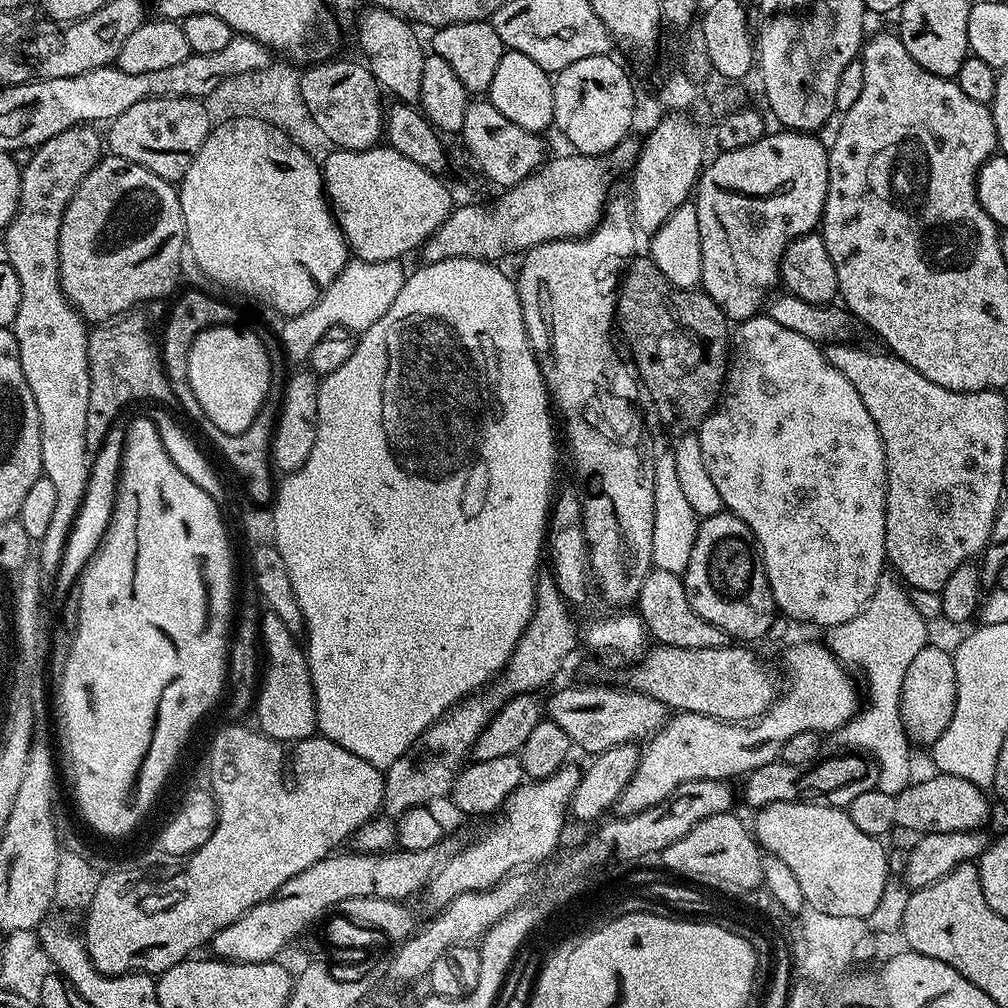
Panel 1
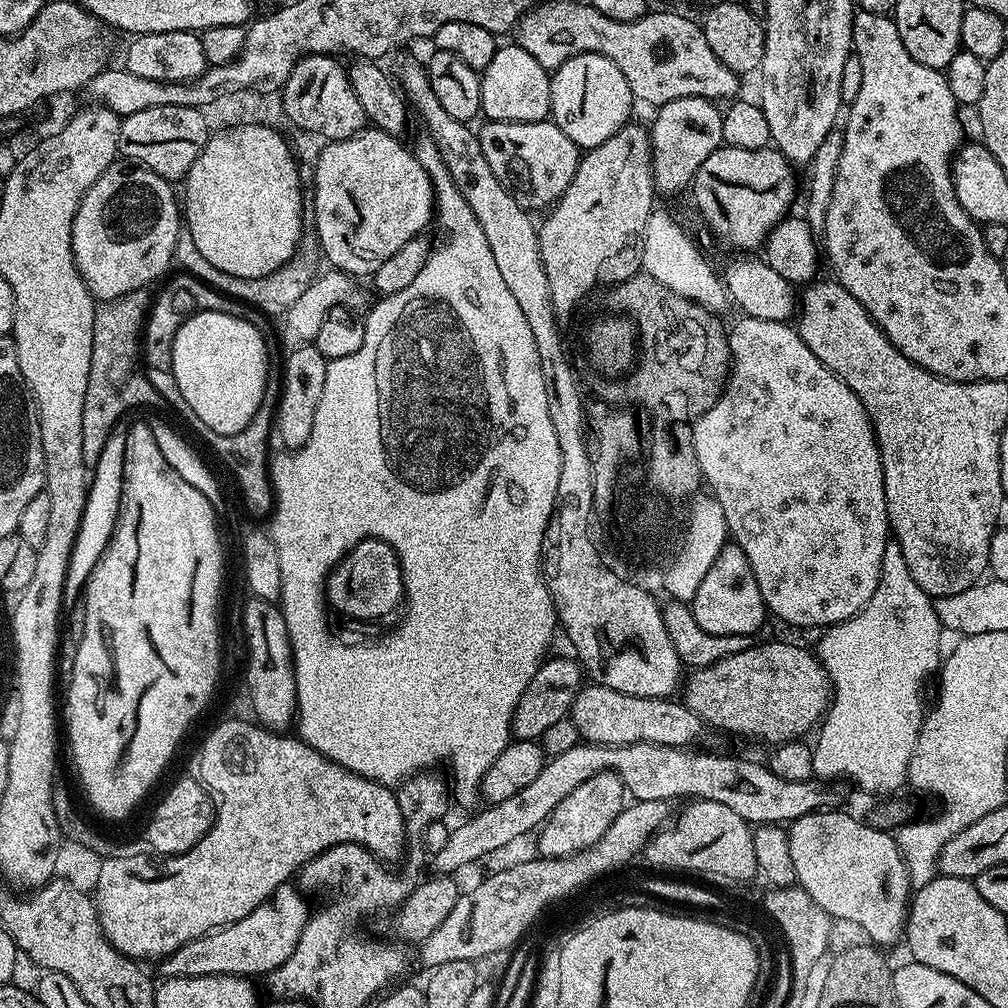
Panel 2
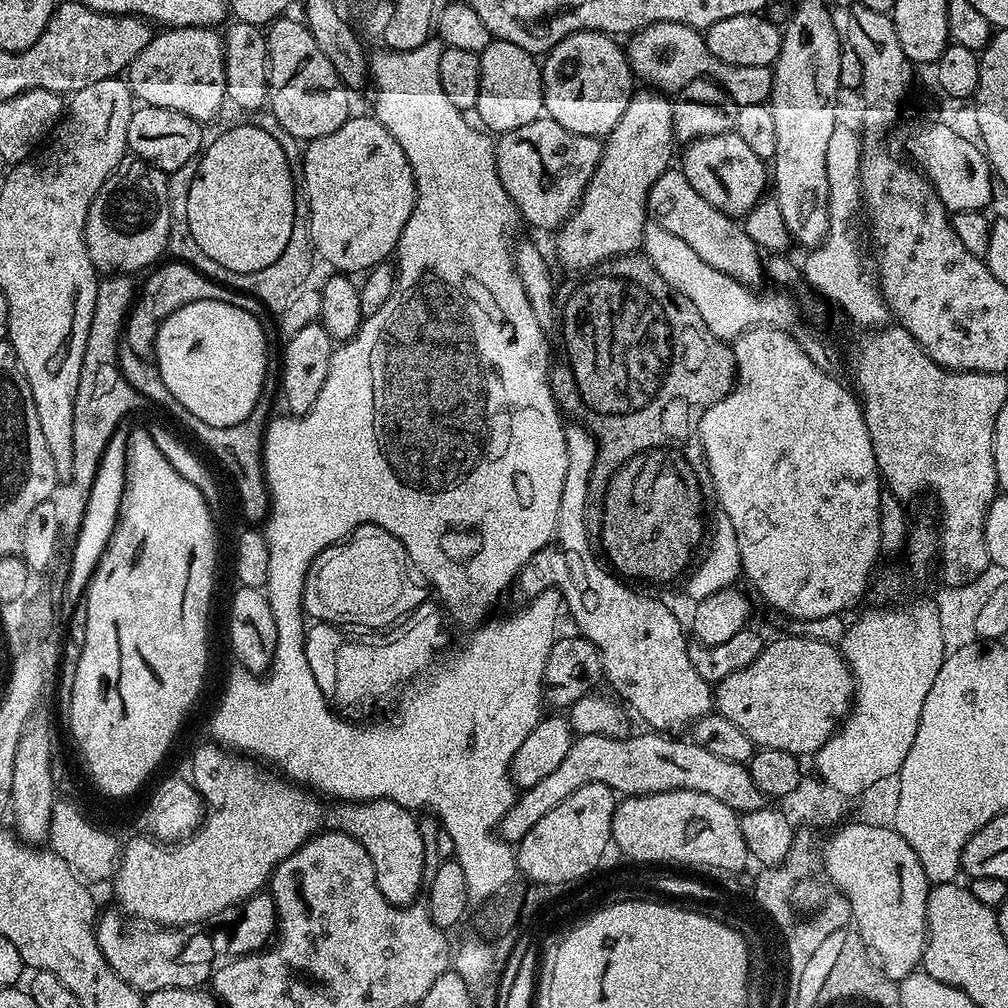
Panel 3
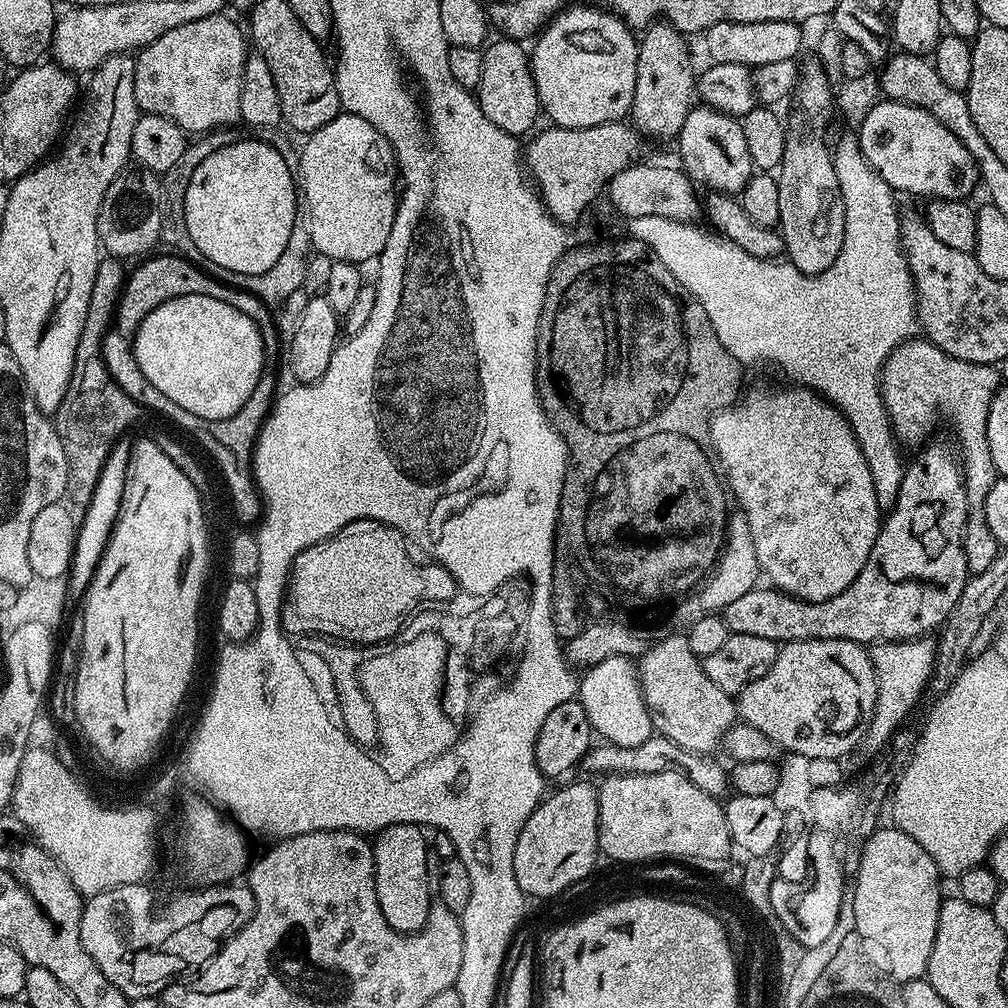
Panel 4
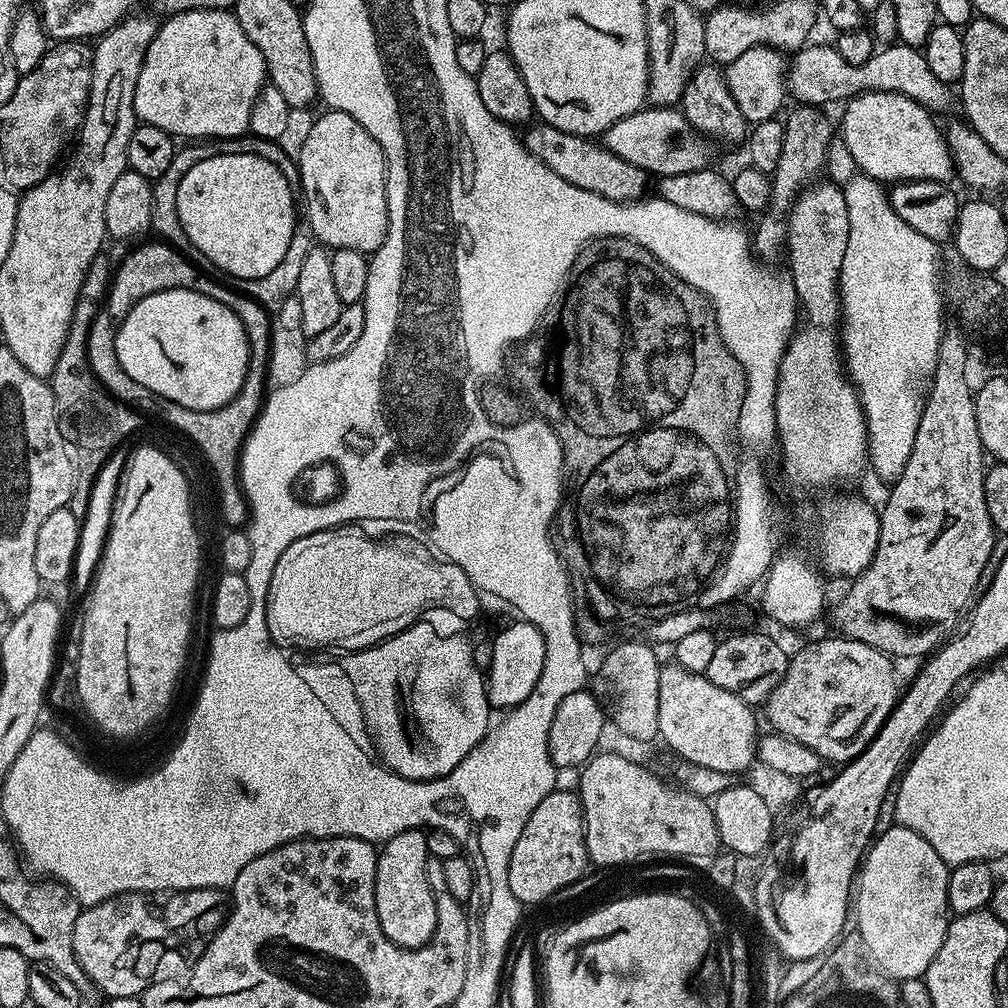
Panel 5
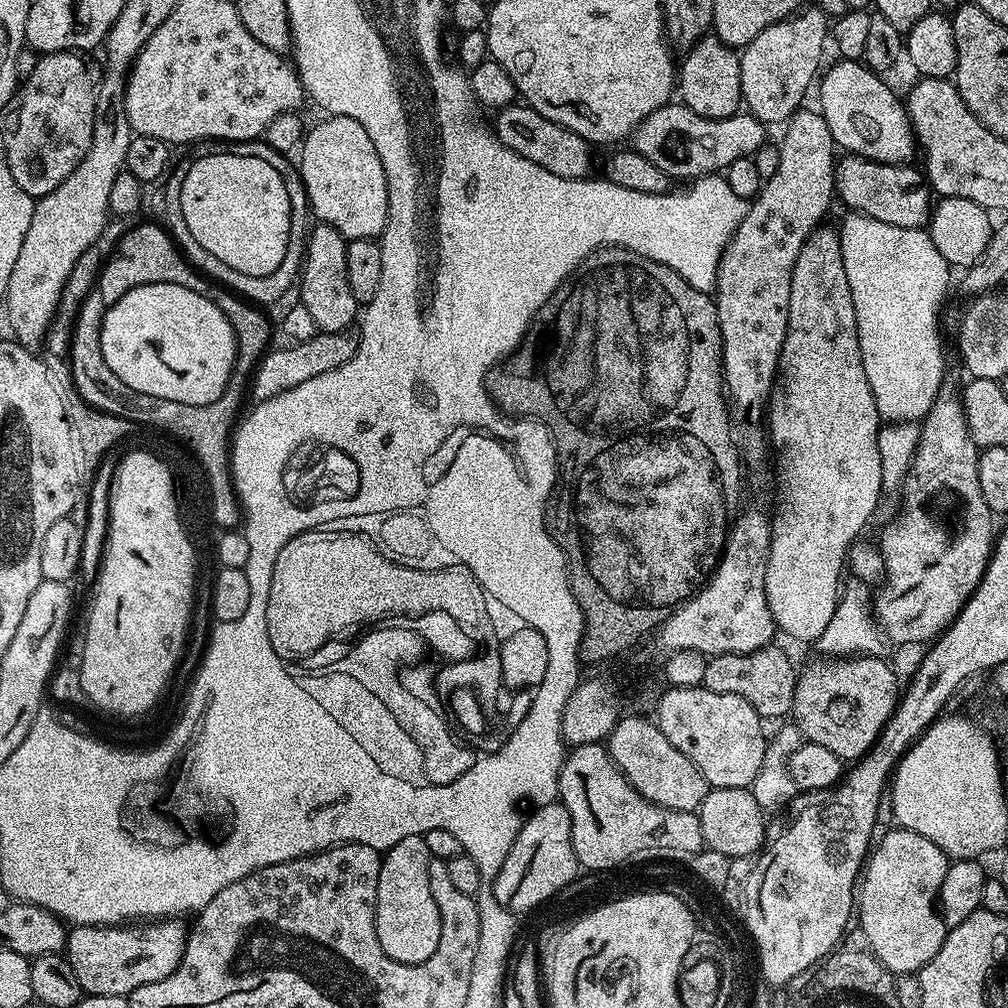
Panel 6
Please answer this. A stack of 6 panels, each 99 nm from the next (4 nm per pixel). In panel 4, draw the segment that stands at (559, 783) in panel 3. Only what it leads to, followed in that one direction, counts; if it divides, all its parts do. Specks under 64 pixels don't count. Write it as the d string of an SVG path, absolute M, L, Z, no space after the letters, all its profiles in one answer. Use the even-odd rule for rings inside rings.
M654 734L646 738L642 746L627 748L607 742L597 743L588 749L588 754L582 761L582 768L588 772L600 772L599 774L658 774L678 769L683 776L690 778L690 782L694 782L694 786L698 786L698 790L706 790L706 794L720 798L729 791L730 776L716 758L712 754L687 752L685 748L679 748L674 742L670 742L670 738Z

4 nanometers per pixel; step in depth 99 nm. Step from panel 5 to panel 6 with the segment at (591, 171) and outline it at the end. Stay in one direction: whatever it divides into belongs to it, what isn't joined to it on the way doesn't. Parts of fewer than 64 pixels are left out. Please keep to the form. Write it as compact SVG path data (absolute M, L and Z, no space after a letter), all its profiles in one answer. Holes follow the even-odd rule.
M513 102L499 109L495 116L496 137L506 146L510 146L510 150L522 154L522 158L542 166L542 170L550 170L550 174L558 174L558 178L583 180L589 175L588 167L592 164L591 158L588 157L590 144L578 134L574 134L574 130L550 122L550 118L538 114L538 110L520 102Z

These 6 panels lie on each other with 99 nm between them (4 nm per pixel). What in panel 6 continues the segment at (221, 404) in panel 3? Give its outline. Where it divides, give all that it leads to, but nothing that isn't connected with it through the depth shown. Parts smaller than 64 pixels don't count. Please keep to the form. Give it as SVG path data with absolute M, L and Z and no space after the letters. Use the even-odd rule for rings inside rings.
M166 282L143 284L137 288L129 288L128 291L118 296L113 304L108 305L102 322L102 358L106 358L106 366L110 366L110 370L114 370L114 374L118 374L118 378L122 378L122 382L126 382L126 386L130 386L130 390L138 390L142 394L150 394L154 398L166 398L170 402L206 406L210 402L222 398L222 394L230 382L232 371L236 365L236 339L226 314L222 314L222 310L218 310L218 306L214 306L214 302L210 298L206 298L202 294L194 294L194 290L186 290L186 286L177 284L167 284Z

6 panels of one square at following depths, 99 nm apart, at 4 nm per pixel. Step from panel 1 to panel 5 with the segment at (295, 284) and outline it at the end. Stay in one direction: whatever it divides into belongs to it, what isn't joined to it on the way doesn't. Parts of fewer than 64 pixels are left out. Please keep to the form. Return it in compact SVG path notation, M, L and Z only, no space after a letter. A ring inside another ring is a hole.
M216 153L212 157L197 159L190 166L190 170L186 170L186 174L182 174L182 182L178 182L178 190L176 191L176 217L182 222L182 230L193 249L196 247L218 271L233 276L239 282L245 282L260 279L266 274L270 274L285 257L291 238L298 231L298 225L296 225L296 208L298 212L298 204L292 201L292 194L294 194L294 188L287 184L287 180L283 177L282 172L278 170L278 166L268 162L266 158L250 153Z

